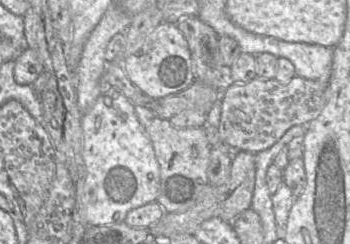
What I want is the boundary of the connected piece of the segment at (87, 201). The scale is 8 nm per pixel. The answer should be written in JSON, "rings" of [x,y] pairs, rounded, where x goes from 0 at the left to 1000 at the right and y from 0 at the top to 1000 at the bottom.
{"rings":[[[317,348],[289,381],[234,480],[234,652],[243,738],[229,885],[254,926],[354,914],[363,873],[389,848],[446,824],[457,783],[457,684],[434,586],[397,500],[377,418]]]}

